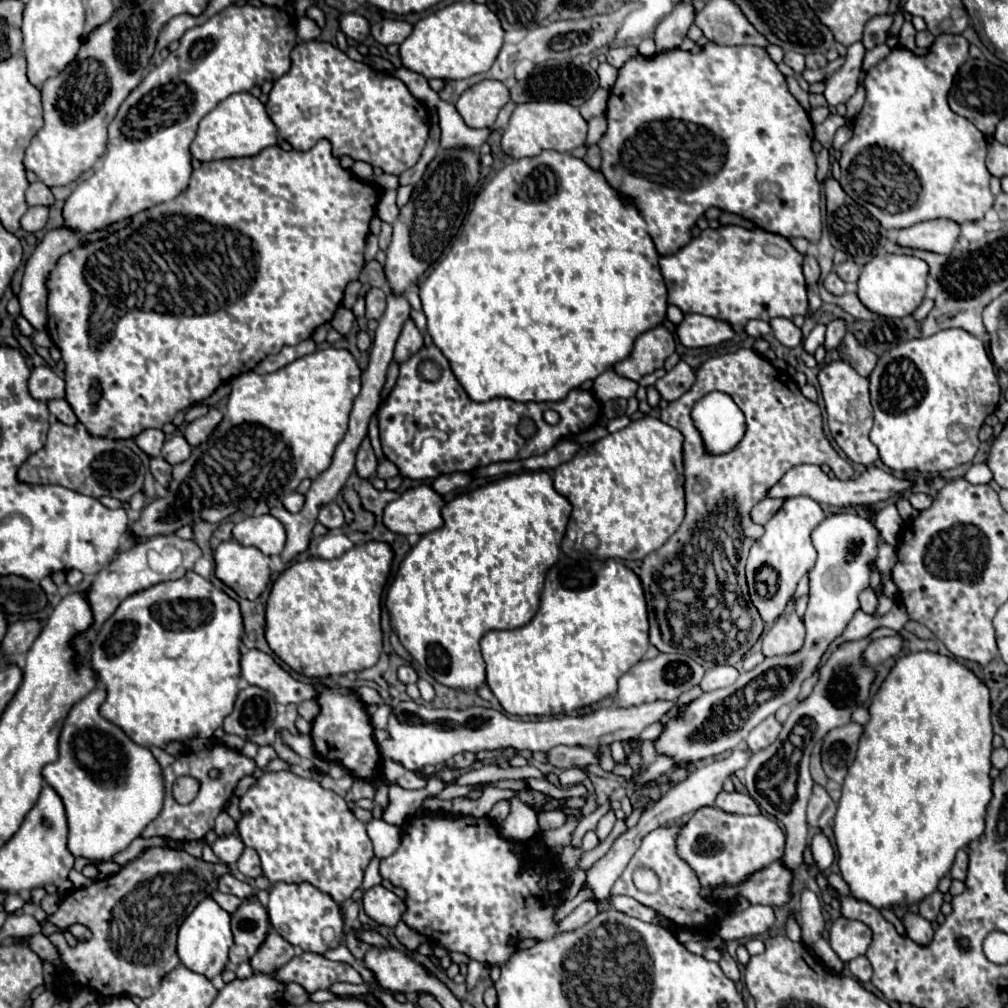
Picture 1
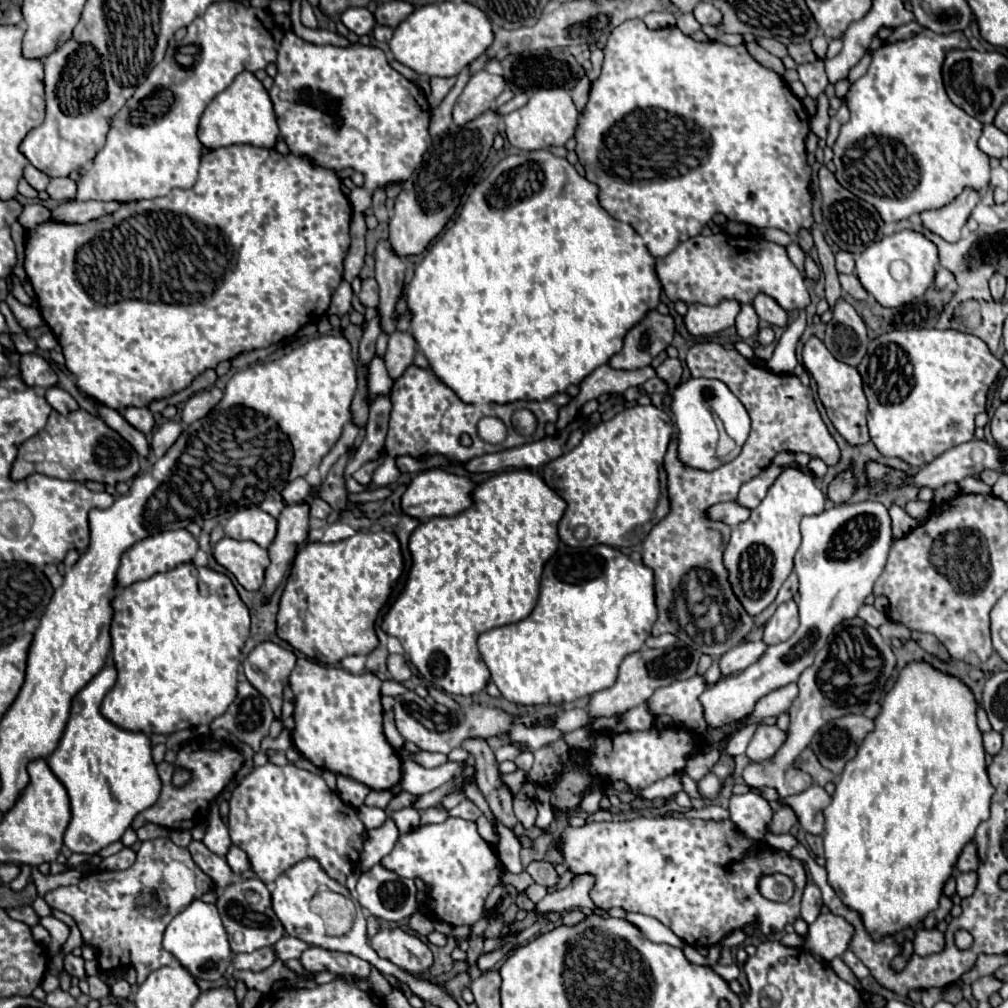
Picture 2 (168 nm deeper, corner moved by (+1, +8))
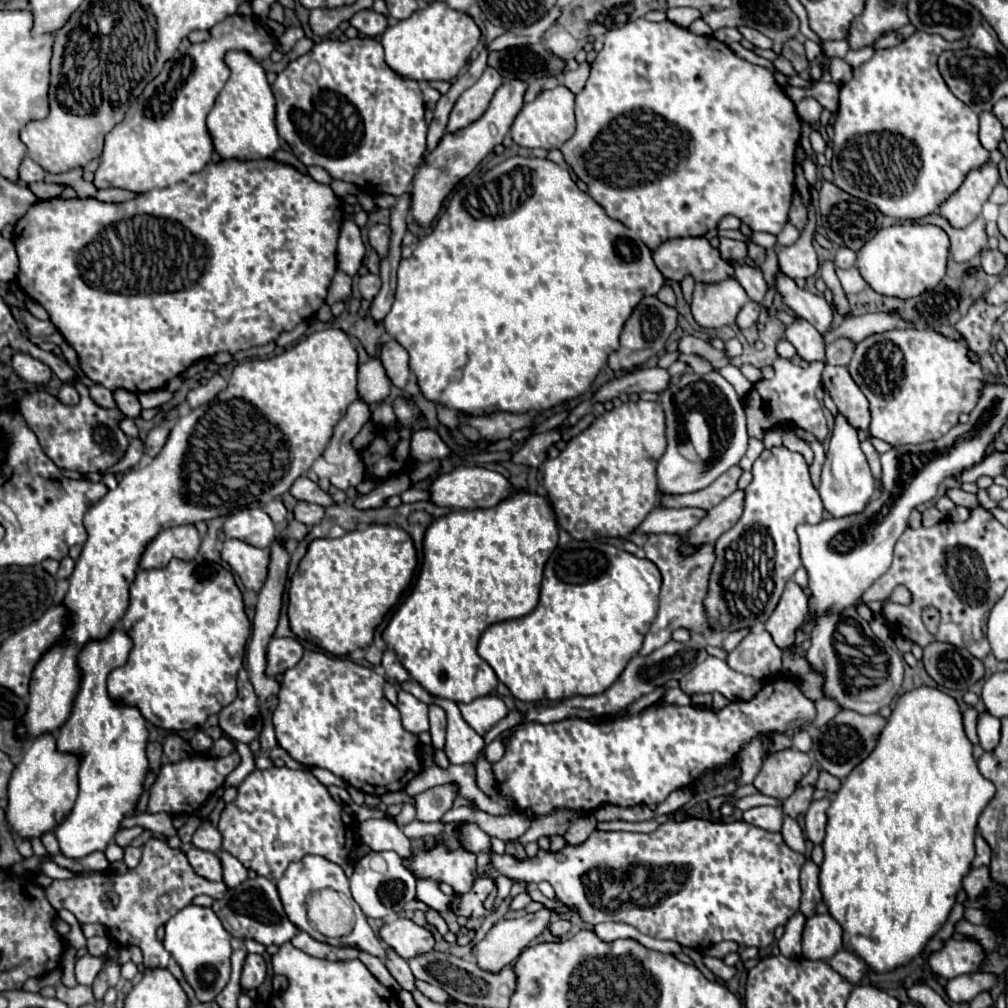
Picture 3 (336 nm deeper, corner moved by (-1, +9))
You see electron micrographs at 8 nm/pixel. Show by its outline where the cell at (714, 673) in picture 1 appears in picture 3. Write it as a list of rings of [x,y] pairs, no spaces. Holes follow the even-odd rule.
[[[757,628],[751,630],[729,654],[727,664],[737,672],[769,680],[775,674],[781,674],[781,656],[783,650],[773,642],[769,632],[765,628]]]

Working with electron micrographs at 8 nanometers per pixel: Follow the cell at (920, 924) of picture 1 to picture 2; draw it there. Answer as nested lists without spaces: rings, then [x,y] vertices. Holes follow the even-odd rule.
[[[917,929],[915,931],[915,939],[913,939],[913,949],[917,955],[931,955],[931,953],[939,953],[943,949],[945,941],[943,941],[943,933],[939,929]]]

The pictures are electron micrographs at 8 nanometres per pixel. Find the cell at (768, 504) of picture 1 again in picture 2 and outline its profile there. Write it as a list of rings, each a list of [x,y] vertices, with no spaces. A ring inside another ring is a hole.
[[[739,501],[719,503],[719,505],[713,505],[709,509],[709,517],[711,519],[721,519],[721,521],[729,523],[731,527],[747,521],[749,515],[751,515],[751,509],[743,509],[743,505],[739,505]]]

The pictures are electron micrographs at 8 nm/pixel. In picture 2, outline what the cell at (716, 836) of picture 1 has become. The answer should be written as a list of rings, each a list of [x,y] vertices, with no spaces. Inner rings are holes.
[[[781,807],[777,813],[773,813],[773,819],[767,825],[767,833],[775,833],[775,835],[789,833],[795,823],[797,823],[797,817],[795,817],[793,809],[791,807]]]

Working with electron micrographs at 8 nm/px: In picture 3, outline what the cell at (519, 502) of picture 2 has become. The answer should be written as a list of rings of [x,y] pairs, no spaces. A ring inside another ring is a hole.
[[[517,492],[515,498],[503,500],[501,504],[497,504],[495,508],[487,508],[487,510],[453,510],[441,518],[437,518],[423,540],[423,566],[417,578],[417,584],[413,588],[413,592],[409,594],[409,598],[399,606],[399,610],[393,614],[389,626],[383,632],[383,640],[395,650],[395,654],[399,656],[401,664],[405,666],[405,670],[411,674],[411,678],[423,686],[429,694],[439,696],[439,698],[447,698],[453,702],[471,702],[479,696],[487,696],[489,692],[493,692],[497,688],[497,676],[493,672],[493,668],[477,654],[477,642],[479,636],[483,634],[483,630],[495,622],[503,622],[503,620],[513,620],[513,618],[521,618],[525,614],[529,614],[537,602],[539,602],[539,586],[541,586],[541,576],[543,576],[543,566],[547,562],[547,558],[551,556],[551,552],[557,546],[557,522],[551,514],[549,504],[545,502],[543,496],[537,494],[529,494],[529,492]]]

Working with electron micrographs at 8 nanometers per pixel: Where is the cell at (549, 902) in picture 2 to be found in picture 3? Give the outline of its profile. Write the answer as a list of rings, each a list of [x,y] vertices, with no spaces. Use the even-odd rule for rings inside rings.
[[[541,908],[539,912],[535,914],[527,914],[523,918],[517,918],[517,920],[501,920],[497,924],[491,926],[491,930],[485,934],[485,938],[477,944],[473,944],[471,952],[477,960],[477,966],[485,972],[501,972],[501,968],[513,964],[517,960],[517,956],[543,932],[547,930],[547,924],[549,924],[549,910],[547,908]]]

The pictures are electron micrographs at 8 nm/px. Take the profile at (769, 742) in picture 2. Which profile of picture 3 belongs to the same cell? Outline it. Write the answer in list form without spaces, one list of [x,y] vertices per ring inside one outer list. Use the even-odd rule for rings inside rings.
[[[795,748],[767,754],[761,772],[753,780],[753,786],[765,796],[785,800],[795,792],[799,780],[809,772],[809,768],[811,758]]]

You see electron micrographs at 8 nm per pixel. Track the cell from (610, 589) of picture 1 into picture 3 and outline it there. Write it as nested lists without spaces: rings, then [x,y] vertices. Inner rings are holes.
[[[561,530],[559,546],[545,564],[537,608],[523,618],[489,626],[479,640],[477,652],[513,692],[513,696],[523,702],[601,694],[641,650],[643,638],[657,616],[659,588],[661,574],[651,560],[637,558],[605,542],[571,540],[571,536]]]

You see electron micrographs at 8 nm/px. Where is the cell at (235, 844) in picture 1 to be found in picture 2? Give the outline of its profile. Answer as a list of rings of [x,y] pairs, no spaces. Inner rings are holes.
[[[217,805],[211,807],[211,813],[209,813],[209,829],[203,837],[203,843],[215,853],[215,855],[221,855],[225,857],[229,847],[231,847],[231,837],[229,837],[229,829],[227,825],[223,823],[223,819],[219,817],[219,809]]]

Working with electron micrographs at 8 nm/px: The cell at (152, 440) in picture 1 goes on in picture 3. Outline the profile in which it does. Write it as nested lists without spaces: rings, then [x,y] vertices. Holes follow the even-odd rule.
[[[117,388],[117,390],[113,390],[113,400],[115,400],[117,408],[119,408],[125,416],[129,416],[129,418],[137,418],[137,416],[139,416],[139,412],[141,412],[141,404],[139,404],[135,392]]]

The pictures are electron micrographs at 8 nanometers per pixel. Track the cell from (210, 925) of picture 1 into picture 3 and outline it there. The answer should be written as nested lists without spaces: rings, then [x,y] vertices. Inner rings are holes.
[[[195,904],[185,906],[179,910],[167,924],[165,924],[165,950],[175,958],[181,966],[181,972],[187,984],[195,990],[199,1002],[213,1002],[217,994],[225,988],[231,974],[231,936],[225,932],[221,920],[217,920],[211,908],[201,908]]]

